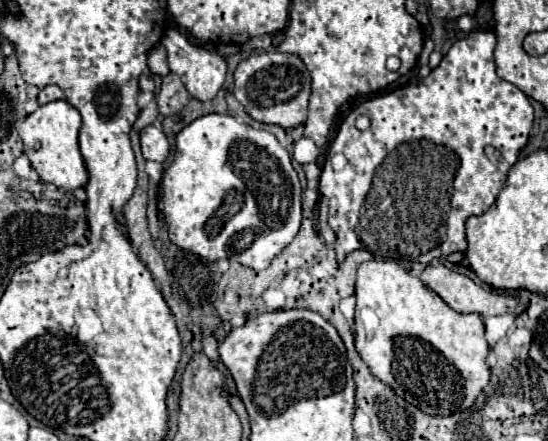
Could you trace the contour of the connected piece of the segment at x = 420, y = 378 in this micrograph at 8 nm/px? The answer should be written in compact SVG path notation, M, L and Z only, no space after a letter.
M373 259L361 263L357 269L355 297L355 349L375 377L429 415L451 415L473 405L475 397L489 383L489 367L485 365L489 345L479 313L453 311L435 291L429 291L419 277L411 275L395 261Z

